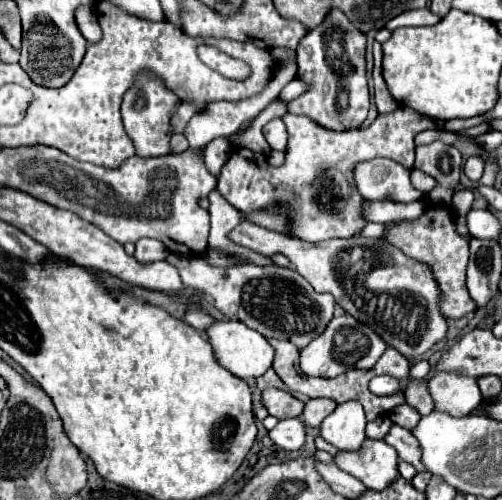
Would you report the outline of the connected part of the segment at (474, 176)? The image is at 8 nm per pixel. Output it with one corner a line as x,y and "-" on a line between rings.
472,155
466,159
464,163
464,173
468,175
468,179
472,181
478,181
482,177
482,169
484,169
484,161
480,155

